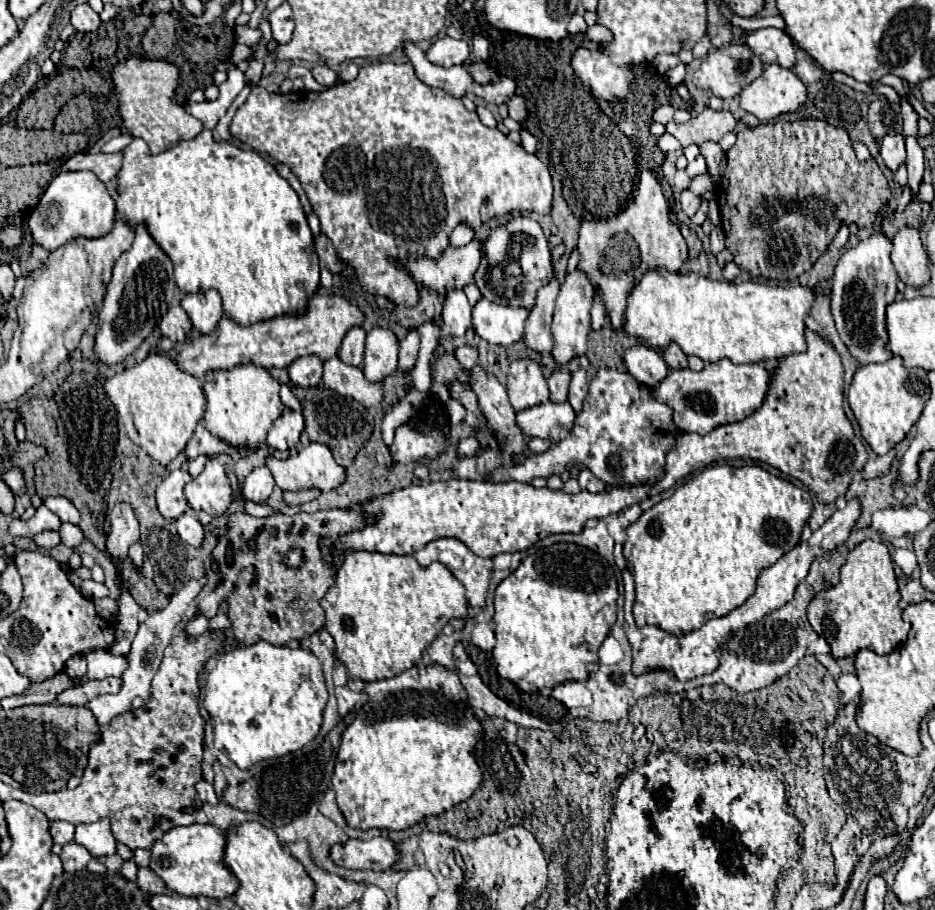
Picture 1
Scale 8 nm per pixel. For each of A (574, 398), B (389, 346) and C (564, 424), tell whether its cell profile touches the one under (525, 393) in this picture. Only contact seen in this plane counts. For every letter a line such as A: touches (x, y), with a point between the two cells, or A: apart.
A: apart
B: apart
C: touches (532, 406)

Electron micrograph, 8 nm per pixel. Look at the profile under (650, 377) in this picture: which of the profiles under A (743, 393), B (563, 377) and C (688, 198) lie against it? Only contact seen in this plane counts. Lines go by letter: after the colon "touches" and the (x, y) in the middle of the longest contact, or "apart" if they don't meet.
A: touches (661, 379)
B: apart
C: apart

